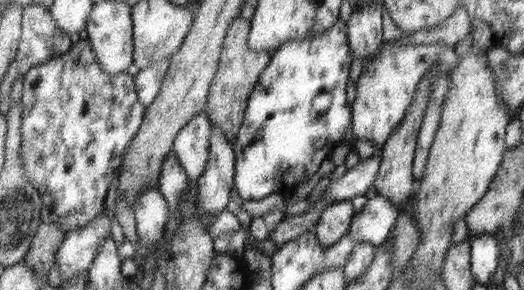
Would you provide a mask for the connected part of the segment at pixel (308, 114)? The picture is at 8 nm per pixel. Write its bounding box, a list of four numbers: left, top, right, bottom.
[234,19,354,201]

